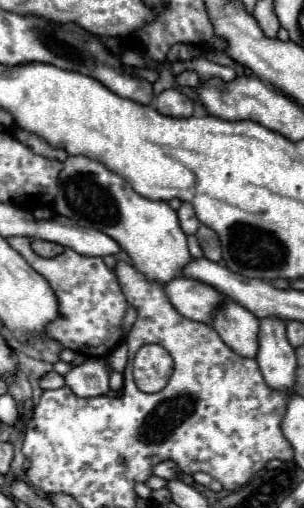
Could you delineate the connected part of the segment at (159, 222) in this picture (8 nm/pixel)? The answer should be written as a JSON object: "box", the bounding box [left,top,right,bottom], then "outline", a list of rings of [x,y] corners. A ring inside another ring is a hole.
{"box":[55,156,193,286],"outline":[[[69,156],[63,162],[55,212],[75,220],[81,226],[99,228],[111,236],[129,254],[133,266],[147,280],[153,280],[161,286],[181,278],[185,264],[193,260],[187,248],[187,236],[179,226],[179,216],[167,202],[139,196],[121,176],[87,156]]]}

